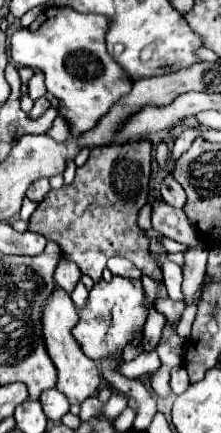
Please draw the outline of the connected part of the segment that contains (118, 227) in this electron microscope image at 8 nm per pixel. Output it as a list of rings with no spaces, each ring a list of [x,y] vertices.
[[[138,140],[130,144],[110,144],[104,148],[92,148],[88,162],[76,170],[76,178],[70,186],[62,186],[58,190],[50,190],[46,198],[40,202],[38,210],[30,218],[32,232],[44,234],[48,240],[60,244],[62,256],[74,260],[82,274],[88,274],[94,282],[102,278],[102,270],[106,268],[108,258],[122,256],[134,262],[142,270],[142,274],[162,280],[162,272],[154,258],[148,252],[148,238],[136,224],[138,210],[148,202],[148,180],[150,180],[150,152],[152,144],[148,140]]]

